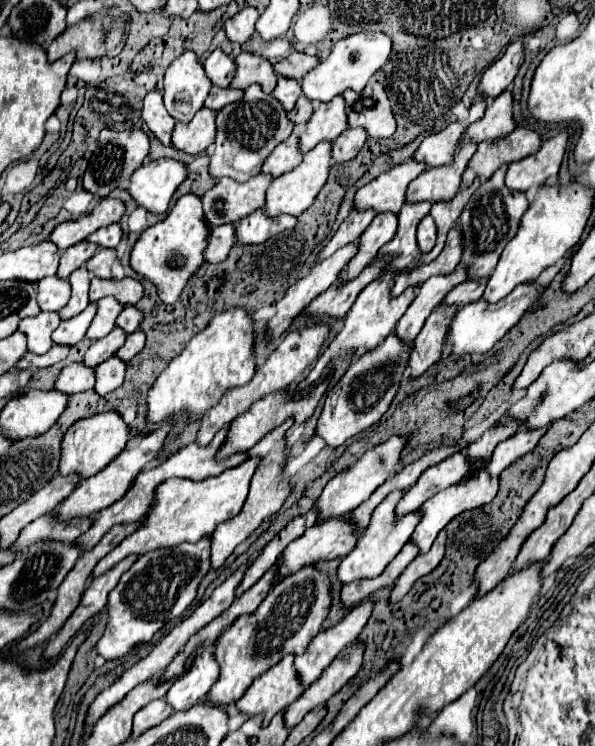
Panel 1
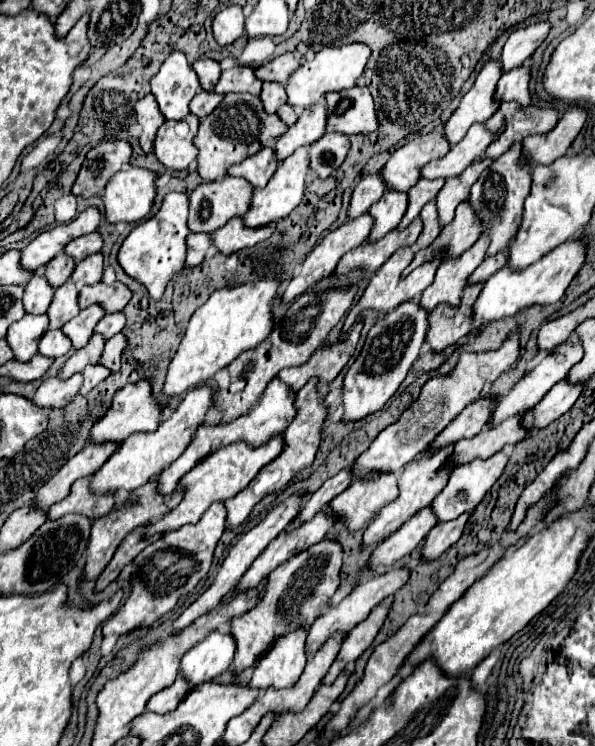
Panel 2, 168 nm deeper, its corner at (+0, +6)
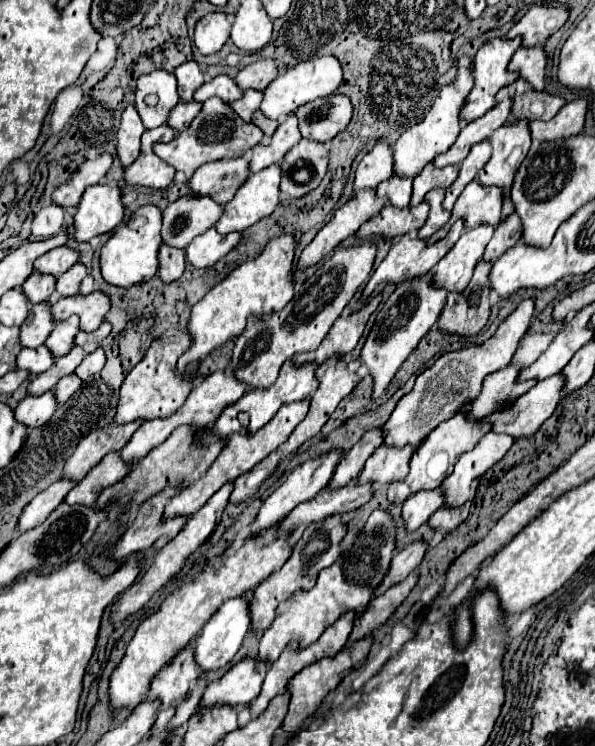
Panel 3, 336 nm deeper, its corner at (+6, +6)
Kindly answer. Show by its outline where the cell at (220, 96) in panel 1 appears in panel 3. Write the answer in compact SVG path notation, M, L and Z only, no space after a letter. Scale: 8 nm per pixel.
M180 102L172 112L170 112L170 120L168 124L172 128L176 128L176 132L182 132L190 126L190 122L198 116L198 112L202 110L200 102Z

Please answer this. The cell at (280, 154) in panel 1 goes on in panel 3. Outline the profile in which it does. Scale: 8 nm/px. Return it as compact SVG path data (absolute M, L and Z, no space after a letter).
M246 156L232 158L232 160L216 160L210 164L204 164L194 172L194 176L188 180L194 194L200 196L214 196L220 204L228 204L234 194L242 188L242 184L250 176L250 160Z

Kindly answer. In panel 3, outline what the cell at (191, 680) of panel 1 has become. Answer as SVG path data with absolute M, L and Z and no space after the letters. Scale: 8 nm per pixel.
M246 592L246 596L240 596L238 600L228 600L228 604L222 604L222 608L206 622L202 632L194 638L194 660L202 672L224 668L238 652L246 632L250 630L248 600L250 600L250 592Z

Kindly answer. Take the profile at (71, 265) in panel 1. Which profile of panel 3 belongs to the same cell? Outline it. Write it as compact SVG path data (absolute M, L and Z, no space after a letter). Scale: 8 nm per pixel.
M34 272L24 284L22 284L28 300L32 304L38 304L42 300L48 300L50 294L56 288L56 278L54 274L42 274L42 272Z

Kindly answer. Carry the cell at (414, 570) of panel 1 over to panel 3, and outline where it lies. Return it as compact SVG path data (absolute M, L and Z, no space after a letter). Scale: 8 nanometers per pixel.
M466 504L462 508L440 508L438 512L434 512L430 516L428 524L432 530L444 528L446 532L452 532L468 518L468 510L470 510L470 504Z

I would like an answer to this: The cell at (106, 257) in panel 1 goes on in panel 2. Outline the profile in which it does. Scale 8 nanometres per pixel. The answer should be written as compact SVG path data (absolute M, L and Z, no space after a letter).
M92 254L74 268L70 278L76 286L84 286L84 284L92 286L92 284L102 280L102 268L104 268L104 256L102 254Z

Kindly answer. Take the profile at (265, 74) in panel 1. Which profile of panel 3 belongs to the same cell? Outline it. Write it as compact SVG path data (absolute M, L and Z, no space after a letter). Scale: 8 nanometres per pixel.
M218 74L212 82L202 84L202 86L194 92L194 100L204 102L204 100L208 100L210 96L220 96L220 98L226 100L226 102L234 102L234 100L238 100L242 94L244 94L244 90L238 88L238 84L236 84L234 78L230 78L230 76L226 76L226 74Z

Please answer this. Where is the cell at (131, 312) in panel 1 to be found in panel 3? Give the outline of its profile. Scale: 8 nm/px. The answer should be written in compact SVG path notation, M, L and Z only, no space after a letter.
M102 322L100 328L94 330L94 332L80 332L76 336L76 344L82 344L82 348L86 348L86 352L90 354L100 346L100 342L108 336L110 330L112 330L112 324L110 322Z

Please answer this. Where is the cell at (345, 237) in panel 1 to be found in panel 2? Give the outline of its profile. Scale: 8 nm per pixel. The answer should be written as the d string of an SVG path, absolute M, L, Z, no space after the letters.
M380 172L364 174L362 180L358 182L358 186L354 188L352 202L348 208L348 218L358 218L362 212L368 212L368 208L376 200L380 200L384 190L386 190L386 184L384 184L384 178L380 176Z

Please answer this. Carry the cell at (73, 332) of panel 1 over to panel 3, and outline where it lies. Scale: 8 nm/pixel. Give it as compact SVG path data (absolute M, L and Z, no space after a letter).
M42 344L38 348L22 348L16 364L18 364L18 368L30 370L32 376L38 376L54 364L54 356L52 356L50 348L46 348L46 344Z

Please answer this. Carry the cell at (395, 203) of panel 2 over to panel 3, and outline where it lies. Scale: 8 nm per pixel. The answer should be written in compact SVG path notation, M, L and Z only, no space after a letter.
M392 176L390 180L382 182L378 188L376 188L376 196L380 198L388 198L388 204L396 206L396 208L406 208L410 204L410 188L412 180L410 178L398 178L398 176Z

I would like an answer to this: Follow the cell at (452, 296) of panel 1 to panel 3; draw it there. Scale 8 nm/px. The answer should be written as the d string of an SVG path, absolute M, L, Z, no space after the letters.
M516 214L508 216L506 222L500 222L492 240L488 242L482 260L484 262L494 262L498 260L506 250L510 250L512 246L518 244L518 240L522 238L522 226L520 226L520 218Z

